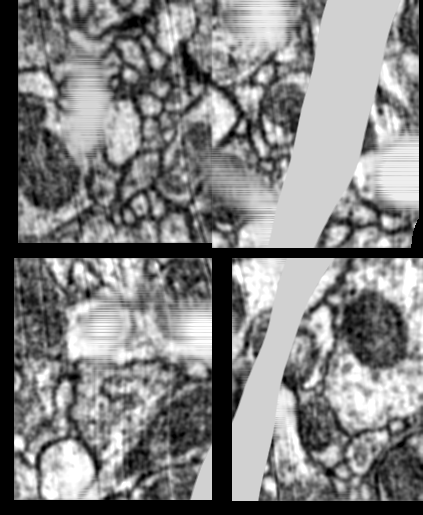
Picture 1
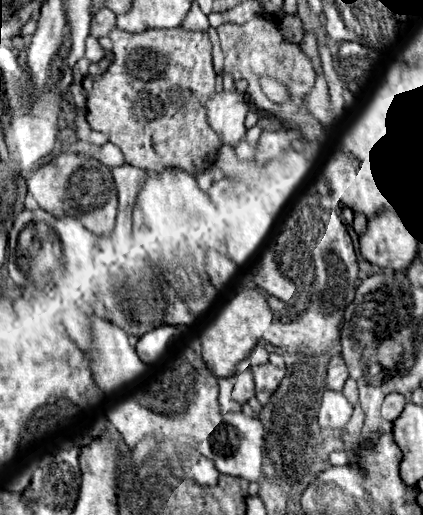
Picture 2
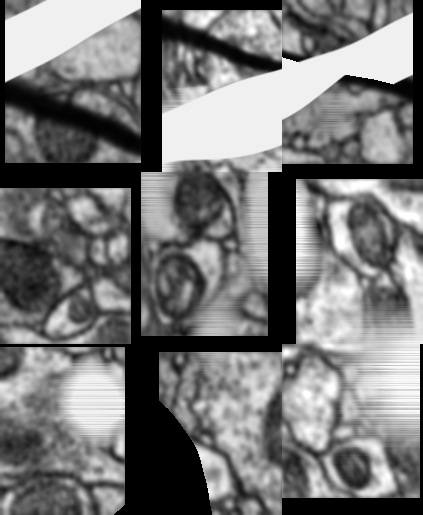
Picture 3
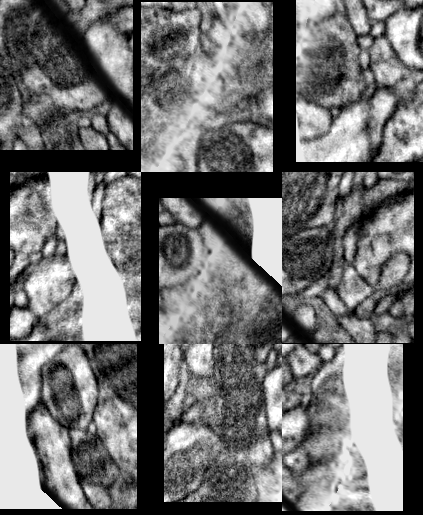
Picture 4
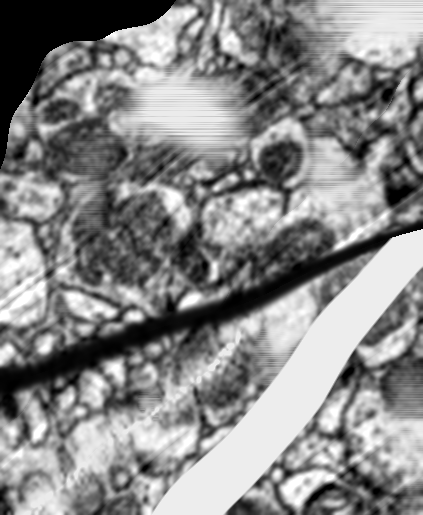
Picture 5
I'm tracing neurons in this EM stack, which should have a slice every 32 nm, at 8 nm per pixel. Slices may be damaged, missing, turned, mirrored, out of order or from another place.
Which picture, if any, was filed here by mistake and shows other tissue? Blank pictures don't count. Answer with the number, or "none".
none

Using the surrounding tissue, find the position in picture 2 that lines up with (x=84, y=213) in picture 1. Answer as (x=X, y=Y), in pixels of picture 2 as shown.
(x=264, y=289)

